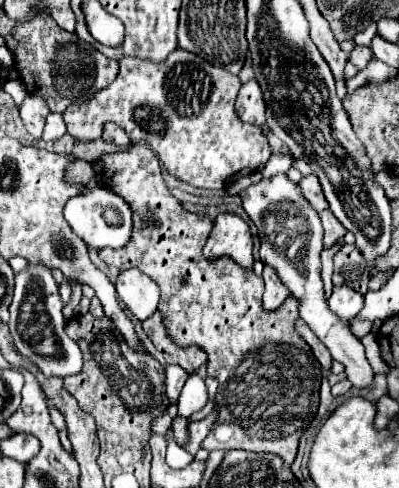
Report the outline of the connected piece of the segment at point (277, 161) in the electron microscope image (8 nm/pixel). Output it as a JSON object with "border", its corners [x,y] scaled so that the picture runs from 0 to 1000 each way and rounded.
{"border":[[[707,309],[682,314],[672,334],[657,346],[657,363],[677,363],[677,359],[692,359],[692,355],[717,355],[732,342],[732,330],[737,330],[737,322],[727,314],[707,314]]]}

